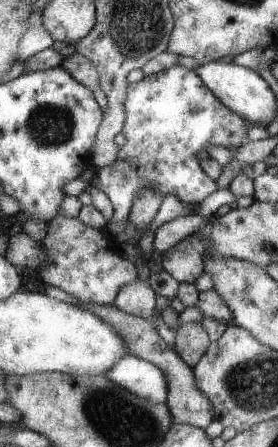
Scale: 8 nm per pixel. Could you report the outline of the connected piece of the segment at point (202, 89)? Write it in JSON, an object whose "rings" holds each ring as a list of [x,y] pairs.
{"rings":[[[173,65],[156,73],[143,75],[143,78],[138,82],[129,83],[128,95],[126,96],[124,106],[124,124],[121,130],[125,137],[125,144],[118,147],[116,159],[111,164],[102,166],[100,169],[97,168],[97,170],[95,170],[95,176],[97,177],[97,180],[99,180],[99,190],[107,196],[112,204],[112,216],[108,222],[126,223],[127,214],[129,214],[129,208],[131,206],[131,200],[133,200],[133,194],[135,194],[135,192],[137,192],[140,188],[151,188],[151,190],[155,188],[155,190],[159,190],[163,197],[165,194],[170,192],[181,202],[201,202],[206,196],[209,196],[211,192],[215,192],[215,190],[218,189],[217,184],[215,184],[215,181],[212,178],[209,178],[208,173],[204,172],[203,168],[201,168],[201,162],[199,162],[199,160],[205,155],[206,151],[204,148],[207,144],[223,146],[223,148],[227,148],[233,152],[237,146],[246,142],[248,139],[245,132],[249,127],[245,128],[245,126],[243,126],[243,122],[244,120],[240,116],[237,116],[237,113],[234,113],[231,109],[228,109],[224,104],[220,103],[217,96],[215,96],[213,92],[204,84],[204,81],[200,79],[200,76],[197,76],[195,71],[188,70],[181,65]]]}

